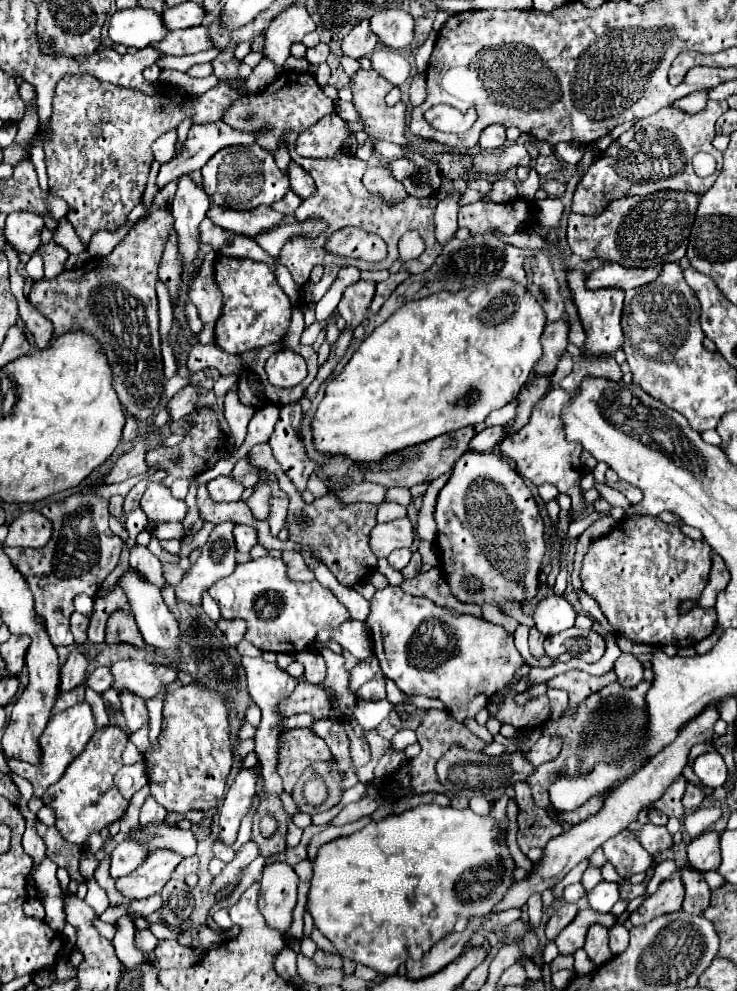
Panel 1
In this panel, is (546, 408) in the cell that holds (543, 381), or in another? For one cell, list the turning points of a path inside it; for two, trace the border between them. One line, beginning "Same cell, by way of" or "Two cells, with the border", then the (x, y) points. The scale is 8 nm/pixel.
Two cells, with the border (505, 437), (513, 436), (526, 426), (534, 406), (548, 393), (552, 386)

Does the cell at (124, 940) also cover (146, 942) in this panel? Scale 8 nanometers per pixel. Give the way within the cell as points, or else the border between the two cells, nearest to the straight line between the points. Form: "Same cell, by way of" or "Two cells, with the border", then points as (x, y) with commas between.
Two cells, with the border (136, 930), (134, 934), (136, 948), (145, 956)

